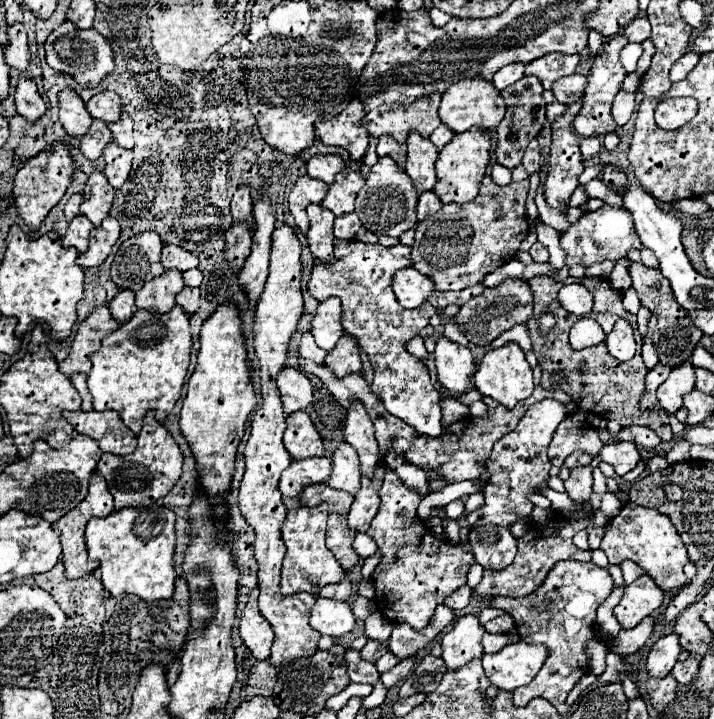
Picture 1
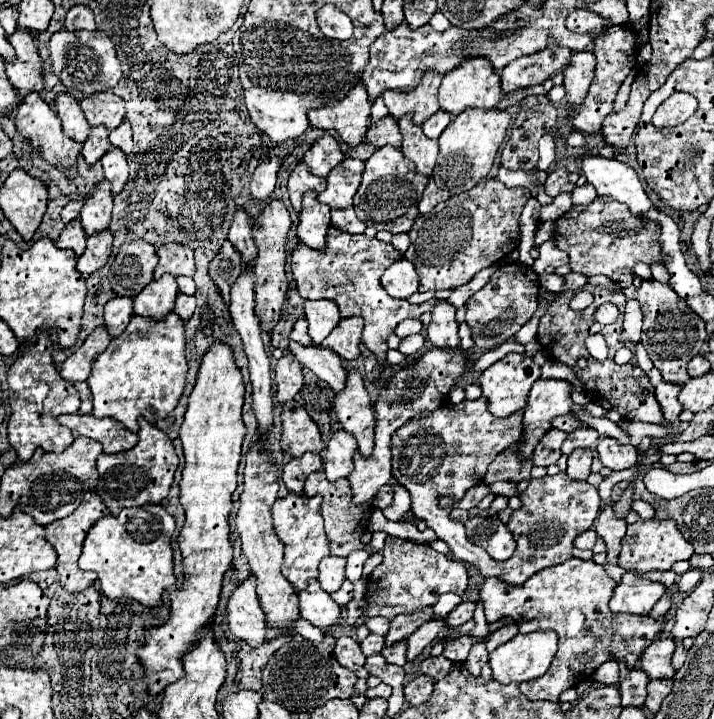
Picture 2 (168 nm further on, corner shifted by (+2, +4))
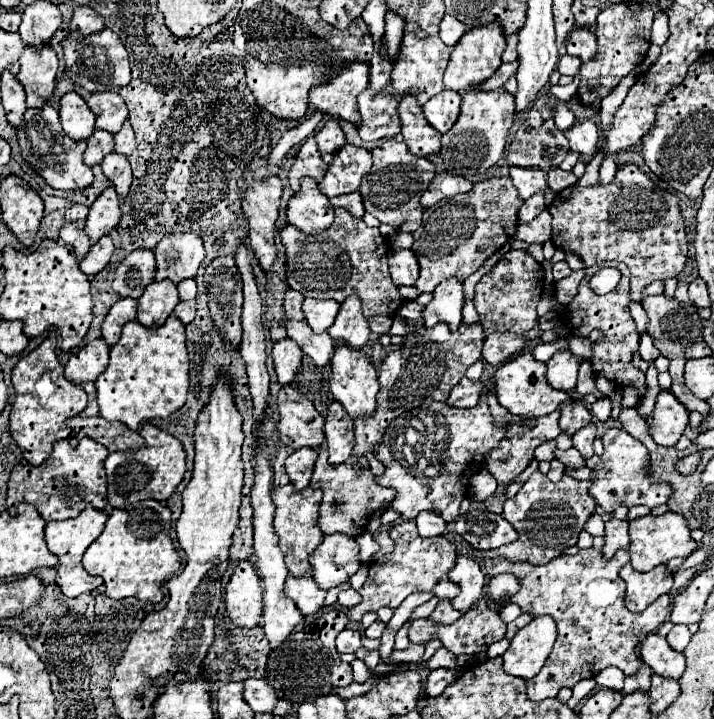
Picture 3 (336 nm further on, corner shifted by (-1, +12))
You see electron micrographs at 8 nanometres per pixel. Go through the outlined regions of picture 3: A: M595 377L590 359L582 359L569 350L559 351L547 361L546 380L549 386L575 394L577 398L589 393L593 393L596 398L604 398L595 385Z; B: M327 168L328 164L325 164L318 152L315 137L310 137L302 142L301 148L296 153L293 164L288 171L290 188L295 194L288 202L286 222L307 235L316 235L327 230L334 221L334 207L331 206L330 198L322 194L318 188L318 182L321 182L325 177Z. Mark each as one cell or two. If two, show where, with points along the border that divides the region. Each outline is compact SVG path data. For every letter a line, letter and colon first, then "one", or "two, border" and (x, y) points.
A: two, border (582, 359), (577, 371), (575, 393)
B: two, border (317, 183), (310, 176), (305, 176), (299, 182), (299, 189), (296, 193)

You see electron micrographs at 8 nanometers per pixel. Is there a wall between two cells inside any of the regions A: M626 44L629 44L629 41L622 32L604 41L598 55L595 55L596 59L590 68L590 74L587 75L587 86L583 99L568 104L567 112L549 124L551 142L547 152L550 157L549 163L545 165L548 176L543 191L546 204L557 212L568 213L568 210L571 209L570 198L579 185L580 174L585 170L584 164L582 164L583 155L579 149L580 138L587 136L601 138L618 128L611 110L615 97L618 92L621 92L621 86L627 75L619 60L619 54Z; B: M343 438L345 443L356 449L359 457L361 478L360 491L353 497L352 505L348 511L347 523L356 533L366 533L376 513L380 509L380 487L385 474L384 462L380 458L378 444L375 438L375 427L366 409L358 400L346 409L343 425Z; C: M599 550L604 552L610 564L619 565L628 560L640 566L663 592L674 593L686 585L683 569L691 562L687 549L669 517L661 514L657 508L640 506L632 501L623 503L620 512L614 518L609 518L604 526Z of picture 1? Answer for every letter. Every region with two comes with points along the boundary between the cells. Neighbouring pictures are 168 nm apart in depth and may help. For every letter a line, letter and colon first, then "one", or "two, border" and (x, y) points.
A: two, border (583, 99), (572, 120), (572, 128), (580, 137)
B: two, border (382, 462), (375, 468), (372, 477), (363, 476)
C: one

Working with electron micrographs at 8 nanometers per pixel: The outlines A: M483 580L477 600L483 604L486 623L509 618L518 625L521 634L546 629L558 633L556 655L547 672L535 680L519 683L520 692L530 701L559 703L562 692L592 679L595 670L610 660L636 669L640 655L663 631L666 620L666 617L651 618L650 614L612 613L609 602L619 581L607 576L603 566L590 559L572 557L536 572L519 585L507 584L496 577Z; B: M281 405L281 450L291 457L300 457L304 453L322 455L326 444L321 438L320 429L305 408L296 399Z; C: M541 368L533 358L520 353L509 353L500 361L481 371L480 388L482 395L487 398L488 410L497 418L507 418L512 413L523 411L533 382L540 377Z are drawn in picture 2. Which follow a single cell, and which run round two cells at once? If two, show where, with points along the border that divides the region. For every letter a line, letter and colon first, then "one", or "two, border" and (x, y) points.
A: one
B: one
C: one

